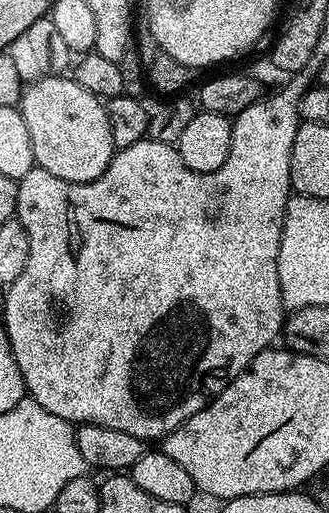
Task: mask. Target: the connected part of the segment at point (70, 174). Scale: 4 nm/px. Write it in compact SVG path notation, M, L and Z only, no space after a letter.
M54 76L52 78L39 78L30 81L24 87L19 103L19 109L23 120L27 120L27 132L31 132L31 152L36 165L42 166L47 172L51 172L51 176L59 176L59 180L67 180L68 182L93 182L99 176L103 176L103 172L111 164L115 147L111 140L111 124L109 123L109 112L106 103L102 101L98 95L87 92L87 88L83 88L78 84L76 77L73 76Z

